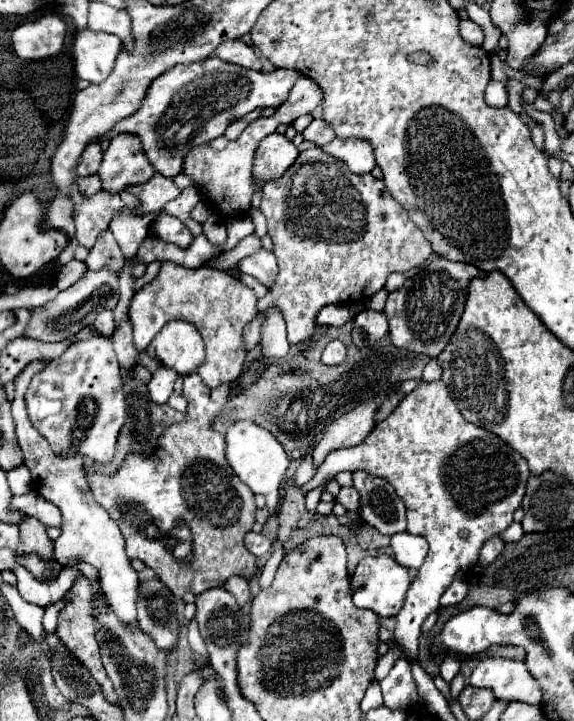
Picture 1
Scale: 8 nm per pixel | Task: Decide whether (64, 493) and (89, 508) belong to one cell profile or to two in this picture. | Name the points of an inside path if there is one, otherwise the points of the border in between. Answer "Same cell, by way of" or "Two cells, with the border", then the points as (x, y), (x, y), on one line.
Same cell, by way of (75, 505)

